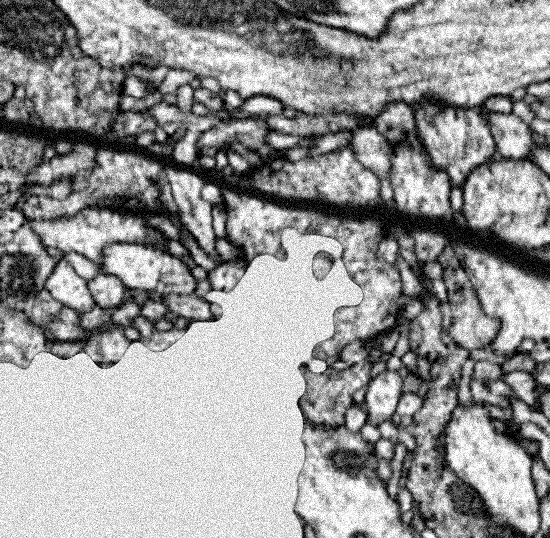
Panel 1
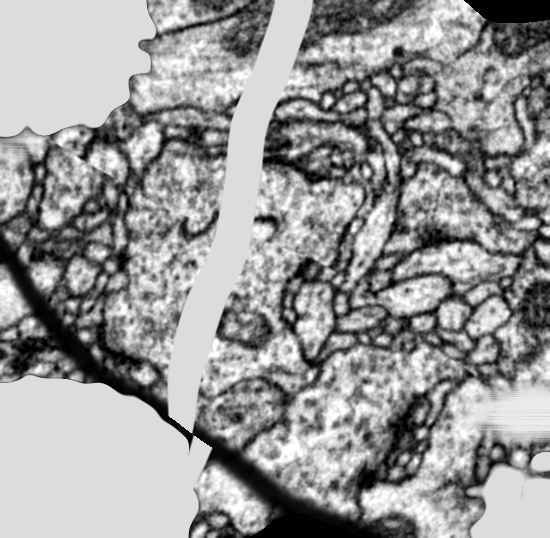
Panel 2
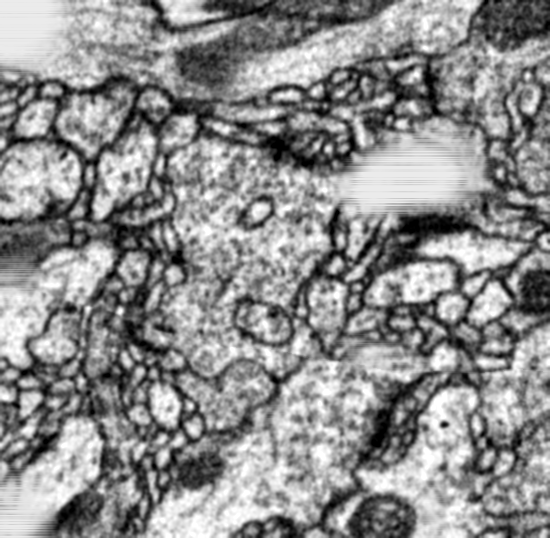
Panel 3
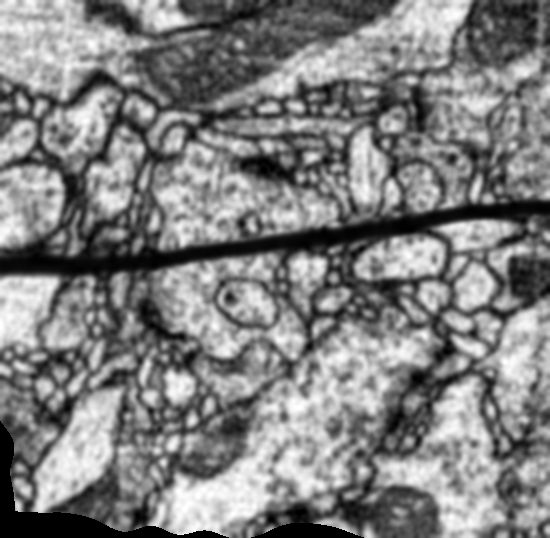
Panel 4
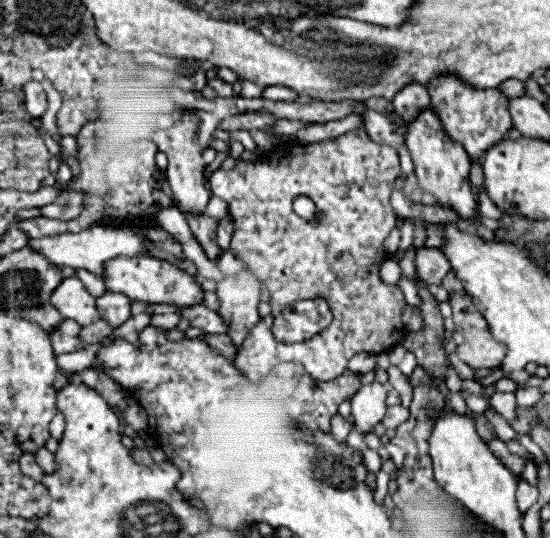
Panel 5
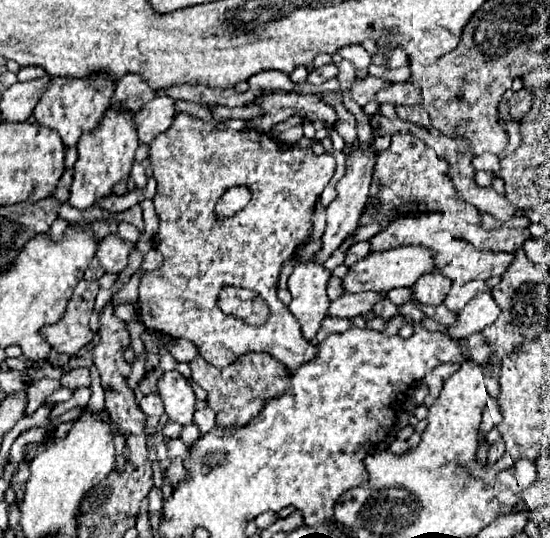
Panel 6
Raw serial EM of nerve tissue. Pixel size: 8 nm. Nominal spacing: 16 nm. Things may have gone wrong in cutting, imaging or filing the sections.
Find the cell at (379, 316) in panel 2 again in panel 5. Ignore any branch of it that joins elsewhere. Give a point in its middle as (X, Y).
(198, 316)

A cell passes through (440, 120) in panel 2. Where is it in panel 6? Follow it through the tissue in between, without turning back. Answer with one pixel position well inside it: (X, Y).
(405, 94)

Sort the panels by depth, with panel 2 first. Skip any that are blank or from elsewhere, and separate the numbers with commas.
2, 6, 1, 3, 5, 4

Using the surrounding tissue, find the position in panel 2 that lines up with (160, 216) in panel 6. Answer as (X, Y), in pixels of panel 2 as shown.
(130, 234)

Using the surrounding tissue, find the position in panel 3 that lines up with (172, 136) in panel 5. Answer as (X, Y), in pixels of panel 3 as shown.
(393, 138)

